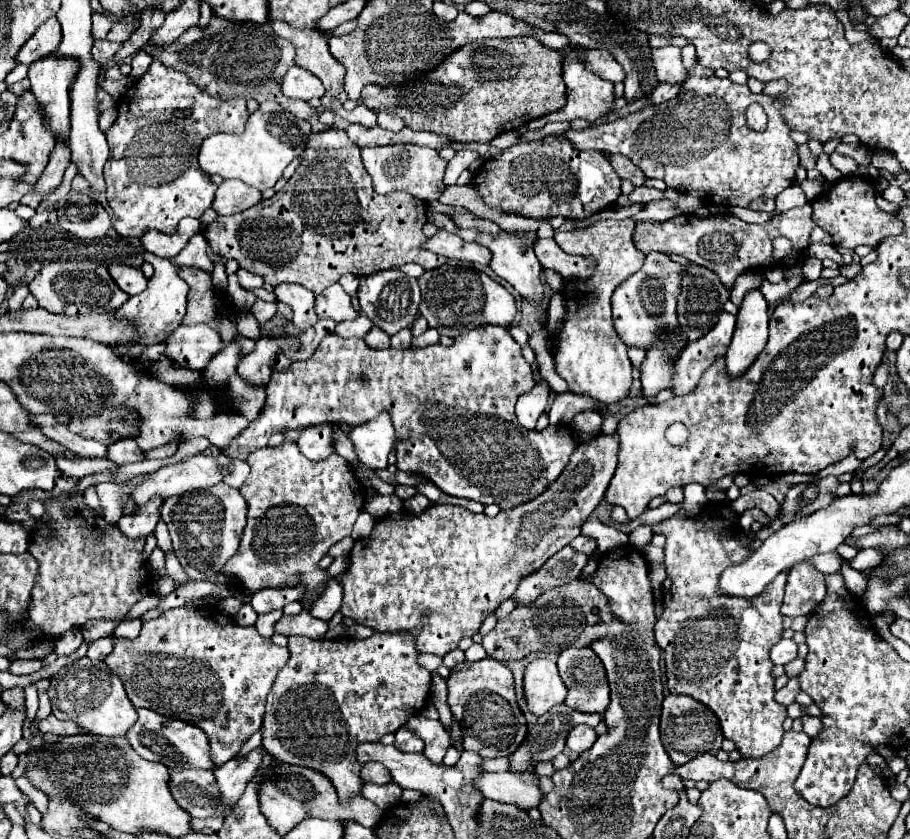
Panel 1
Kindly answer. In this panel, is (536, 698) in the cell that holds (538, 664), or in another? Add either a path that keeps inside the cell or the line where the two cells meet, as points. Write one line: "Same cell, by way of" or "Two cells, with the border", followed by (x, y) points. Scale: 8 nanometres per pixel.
Same cell, by way of (546, 681)

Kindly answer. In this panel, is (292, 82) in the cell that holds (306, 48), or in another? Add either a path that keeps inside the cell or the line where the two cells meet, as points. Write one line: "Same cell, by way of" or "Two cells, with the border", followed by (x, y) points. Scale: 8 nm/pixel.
Two cells, with the border (294, 64), (307, 69), (307, 71), (319, 77), (325, 86), (326, 93)

